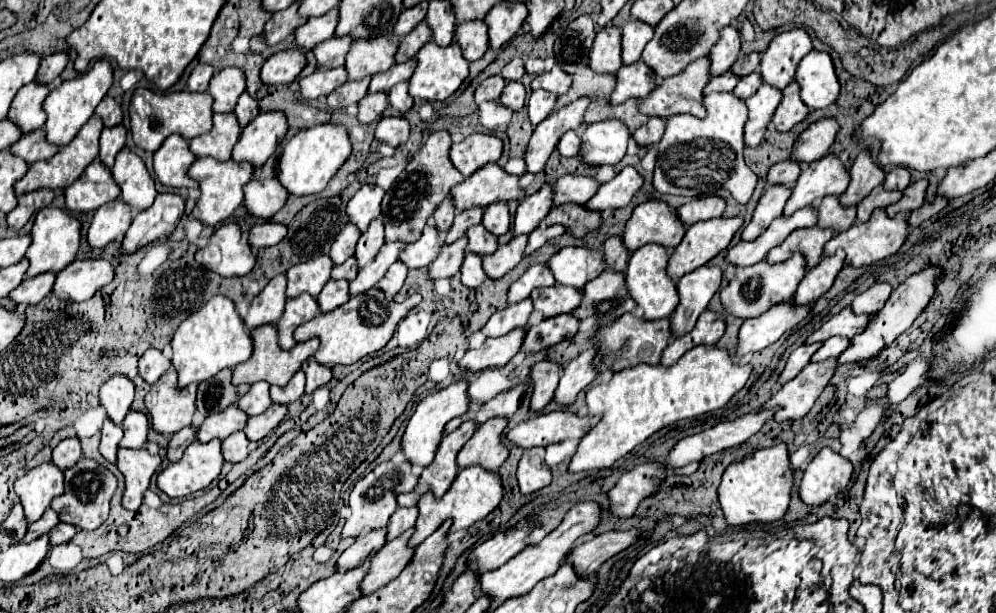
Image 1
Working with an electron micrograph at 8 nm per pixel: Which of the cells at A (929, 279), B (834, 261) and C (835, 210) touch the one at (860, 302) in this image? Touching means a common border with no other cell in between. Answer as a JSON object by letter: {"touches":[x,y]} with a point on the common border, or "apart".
{"A":{"touches":[883,306]},"B":"apart","C":"apart"}

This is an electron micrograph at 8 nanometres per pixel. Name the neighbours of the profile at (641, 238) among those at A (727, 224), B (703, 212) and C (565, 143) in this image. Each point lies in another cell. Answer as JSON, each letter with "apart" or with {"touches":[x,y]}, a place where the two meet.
{"A":{"touches":[680,241]},"B":{"touches":[679,218]},"C":"apart"}

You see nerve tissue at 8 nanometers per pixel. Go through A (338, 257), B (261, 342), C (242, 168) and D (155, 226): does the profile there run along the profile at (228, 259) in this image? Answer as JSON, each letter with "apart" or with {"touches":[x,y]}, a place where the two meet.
{"A":"apart","B":"apart","C":{"touches":[223,222]},"D":"apart"}

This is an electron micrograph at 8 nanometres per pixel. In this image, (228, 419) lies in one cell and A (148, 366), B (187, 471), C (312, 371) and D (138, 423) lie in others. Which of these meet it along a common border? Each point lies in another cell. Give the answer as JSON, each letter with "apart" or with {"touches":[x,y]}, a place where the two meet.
{"A":"apart","B":{"touches":[210,439]},"C":"apart","D":"apart"}

